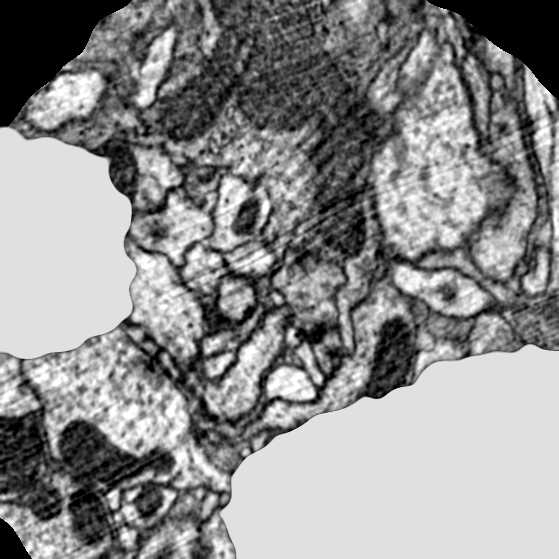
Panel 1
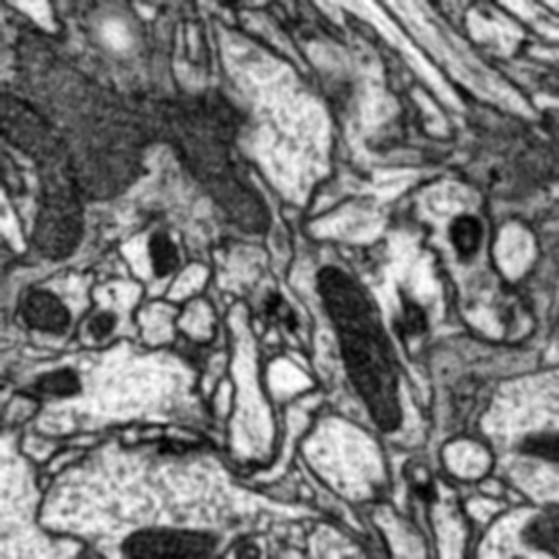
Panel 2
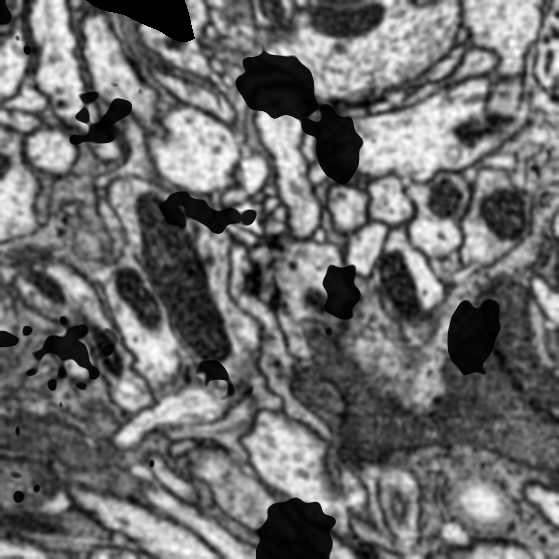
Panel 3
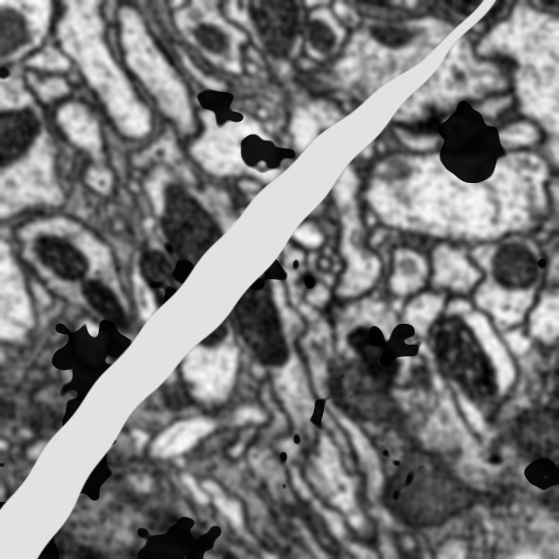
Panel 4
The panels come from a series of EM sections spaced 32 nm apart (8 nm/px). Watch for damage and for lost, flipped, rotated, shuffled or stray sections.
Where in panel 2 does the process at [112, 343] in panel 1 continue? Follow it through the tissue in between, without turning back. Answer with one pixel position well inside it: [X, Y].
[160, 507]

